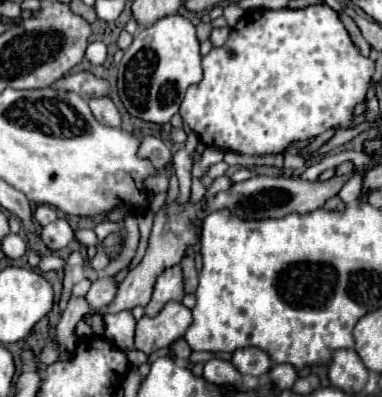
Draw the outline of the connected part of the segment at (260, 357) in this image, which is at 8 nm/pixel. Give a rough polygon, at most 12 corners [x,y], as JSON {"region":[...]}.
{"region":[[254,346],[240,348],[230,360],[236,370],[252,376],[268,374],[268,354]]}

